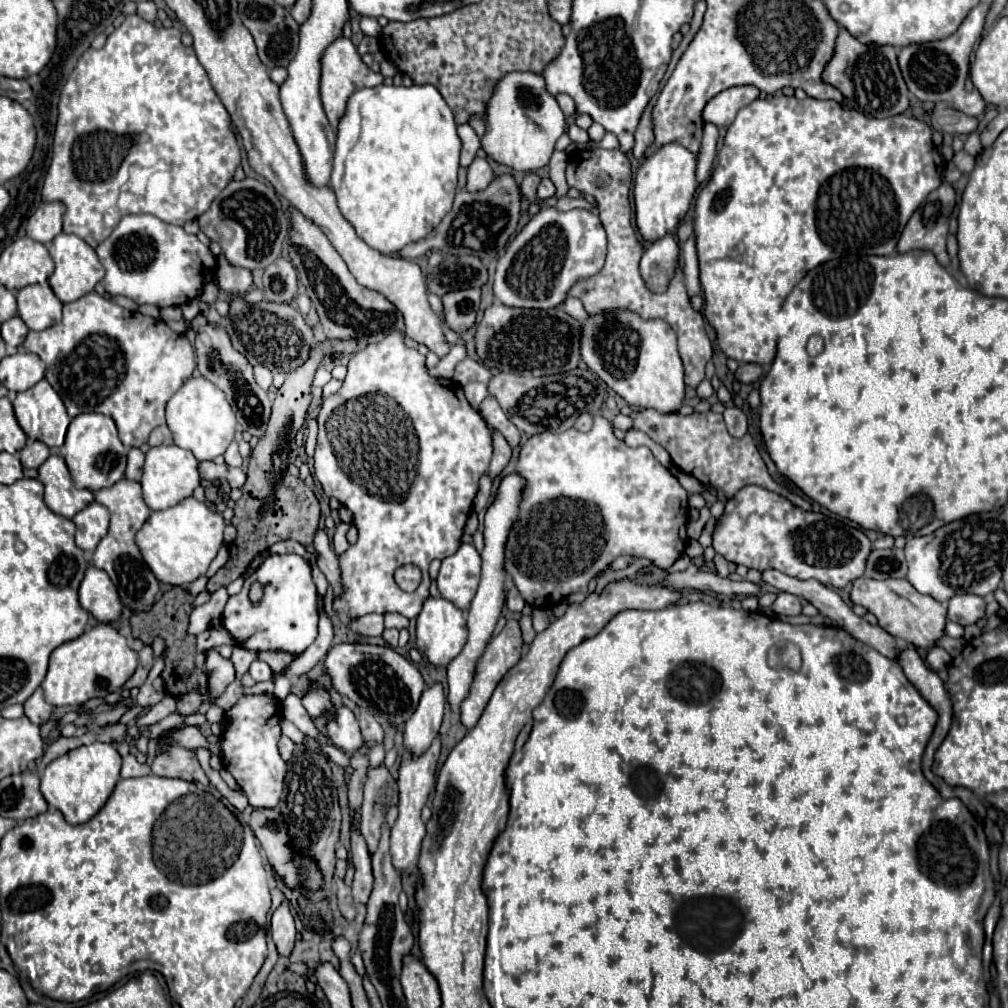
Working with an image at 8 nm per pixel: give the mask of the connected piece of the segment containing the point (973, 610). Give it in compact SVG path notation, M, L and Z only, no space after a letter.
M958 594L948 600L948 620L962 626L976 624L986 612L986 604L976 594Z

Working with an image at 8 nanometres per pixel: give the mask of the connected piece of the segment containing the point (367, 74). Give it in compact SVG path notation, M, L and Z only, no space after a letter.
M338 36L338 40L334 40L332 44L328 44L328 48L322 54L322 78L320 78L320 96L322 96L322 104L326 110L326 116L330 120L330 124L336 128L340 116L346 110L346 100L352 92L366 88L366 86L378 86L382 84L382 74L380 72L372 72L360 58L356 46L352 44L350 38L346 36Z

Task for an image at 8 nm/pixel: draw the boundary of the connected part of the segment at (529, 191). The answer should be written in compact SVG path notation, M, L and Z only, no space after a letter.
M530 172L530 174L526 174L524 182L520 184L520 188L522 188L522 194L524 194L526 198L534 200L534 198L536 198L536 188L538 188L538 184L540 184L540 176L538 176L536 172Z

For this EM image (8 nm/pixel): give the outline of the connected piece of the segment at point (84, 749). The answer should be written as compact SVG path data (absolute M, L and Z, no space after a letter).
M92 742L88 746L80 746L46 766L40 778L40 792L50 806L62 812L68 824L84 824L106 804L112 794L116 782L120 780L120 764L122 758L112 744Z

